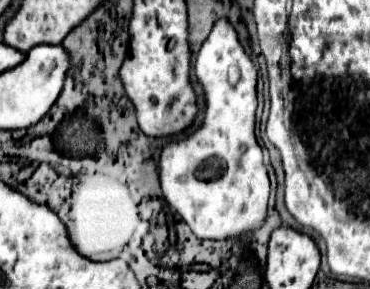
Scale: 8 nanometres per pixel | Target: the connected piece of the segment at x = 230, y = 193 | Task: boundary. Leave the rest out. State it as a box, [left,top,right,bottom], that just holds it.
[159,19,269,239]

